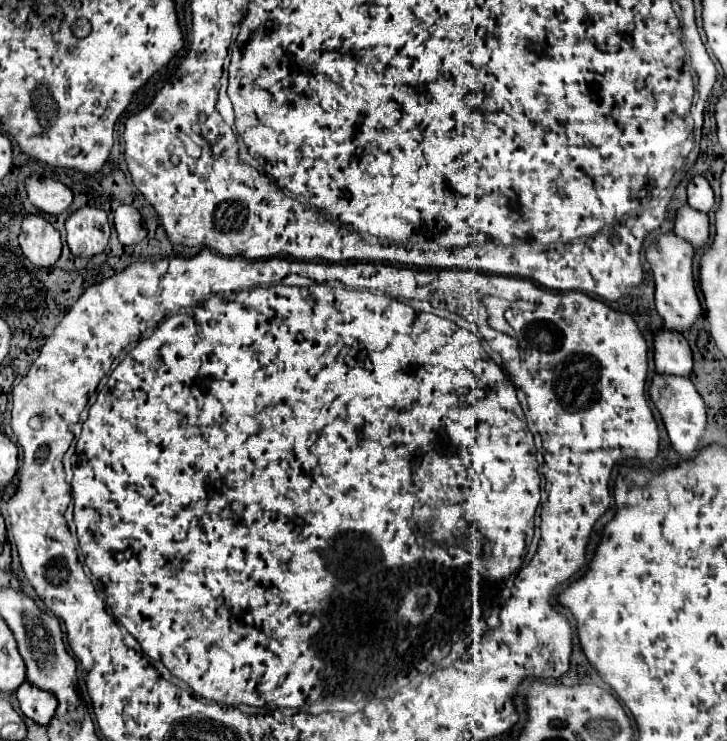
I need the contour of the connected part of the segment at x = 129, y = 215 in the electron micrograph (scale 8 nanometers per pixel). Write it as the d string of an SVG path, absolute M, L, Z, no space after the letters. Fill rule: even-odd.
M120 205L114 211L114 227L118 231L120 243L124 245L136 245L146 237L146 225L142 221L142 215L130 205Z

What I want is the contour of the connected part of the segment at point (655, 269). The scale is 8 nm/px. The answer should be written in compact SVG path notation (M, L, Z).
M662 233L650 247L646 249L646 259L652 269L652 277L656 283L656 309L664 319L664 325L668 329L676 329L678 333L684 333L694 325L698 315L702 313L698 295L696 295L696 285L694 285L694 275L692 275L692 257L694 257L694 247L686 241L676 237L674 233Z

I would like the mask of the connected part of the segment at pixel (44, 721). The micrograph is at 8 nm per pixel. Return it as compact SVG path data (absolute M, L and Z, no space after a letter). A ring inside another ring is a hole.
M28 681L16 689L16 697L20 701L20 711L40 725L48 725L58 707L58 699L50 691L44 691Z

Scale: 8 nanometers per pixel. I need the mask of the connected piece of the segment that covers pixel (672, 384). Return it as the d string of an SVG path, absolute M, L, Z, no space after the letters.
M656 373L652 379L652 385L648 389L652 403L656 405L656 409L662 415L662 421L668 429L672 447L686 459L694 457L698 451L698 441L704 435L704 427L706 427L706 409L704 409L704 401L698 395L698 391L694 389L692 381L688 377L676 377L676 375L660 375Z

